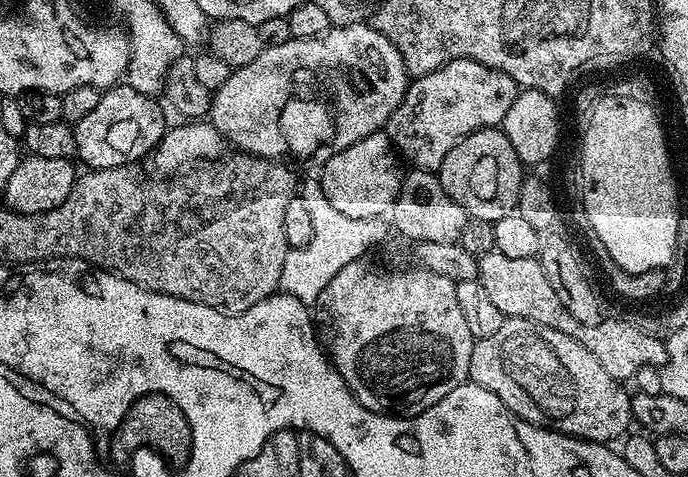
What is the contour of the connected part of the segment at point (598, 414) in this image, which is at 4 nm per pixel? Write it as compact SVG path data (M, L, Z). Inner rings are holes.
M509 316L495 334L490 334L490 338L473 343L468 380L490 390L490 394L498 394L498 398L502 398L502 402L506 402L512 411L513 417L552 428L567 436L592 440L601 446L616 442L612 440L619 441L629 431L628 423L631 425L634 420L632 396L624 389L627 387L621 381L610 378L602 362L598 362L598 358L582 346L582 342L570 338L570 334L562 334L562 330L554 330L526 318Z

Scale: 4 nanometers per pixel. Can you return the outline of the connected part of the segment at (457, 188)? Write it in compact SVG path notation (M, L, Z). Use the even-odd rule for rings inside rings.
M494 127L462 138L462 142L446 154L438 179L448 197L464 207L471 219L495 222L513 215L525 175L525 165L521 164L514 146L510 146L510 138L506 138L499 127Z

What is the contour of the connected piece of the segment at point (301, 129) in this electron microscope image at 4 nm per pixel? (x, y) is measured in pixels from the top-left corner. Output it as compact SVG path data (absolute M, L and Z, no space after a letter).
M371 23L333 26L327 32L323 32L321 36L311 36L301 40L293 38L290 42L282 42L282 46L264 48L258 54L258 58L254 58L254 62L250 62L250 66L232 69L225 85L212 94L210 123L223 134L229 145L237 144L240 147L237 149L241 153L263 156L265 160L280 160L281 158L287 158L289 161L305 160L308 164L322 166L336 152L346 150L346 146L354 146L354 142L381 131L387 125L390 114L394 114L394 110L398 110L409 83L408 67L402 62L402 54L398 54L394 42L390 42L390 38L386 38L377 28L373 28Z

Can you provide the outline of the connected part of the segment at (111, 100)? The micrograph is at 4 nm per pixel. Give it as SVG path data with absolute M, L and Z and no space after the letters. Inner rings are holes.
M121 82L101 91L98 107L74 125L76 130L76 156L79 163L81 165L84 163L83 167L91 170L93 168L123 168L135 165L135 160L140 160L143 156L145 159L152 149L159 144L166 131L166 123L164 124L165 109L162 107L161 101L157 100L152 96L142 94L128 82Z

